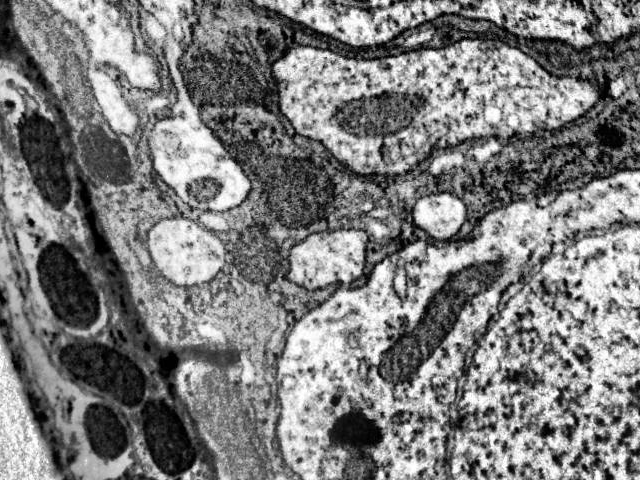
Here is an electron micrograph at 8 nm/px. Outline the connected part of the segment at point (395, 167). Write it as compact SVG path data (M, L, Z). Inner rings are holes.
M475 38L475 40L459 40L451 46L445 48L419 48L411 52L403 52L397 56L387 56L387 58L377 58L377 60L363 60L363 58L347 58L339 56L331 50L321 50L315 46L303 46L303 44L293 44L289 46L279 60L271 64L271 74L277 82L277 96L279 96L279 110L283 116L291 122L297 134L305 138L319 140L343 166L351 168L355 174L361 176L371 176L371 174L407 174L411 172L421 160L425 160L433 148L447 148L447 146L459 146L465 140L481 138L481 136L497 136L497 138L511 138L515 134L531 134L539 130L555 130L561 128L575 120L577 116L583 116L587 110L593 108L593 104L599 100L599 86L593 82L577 80L577 78L557 78L543 70L531 56L523 54L517 48L507 46L501 40L485 40L485 38Z

